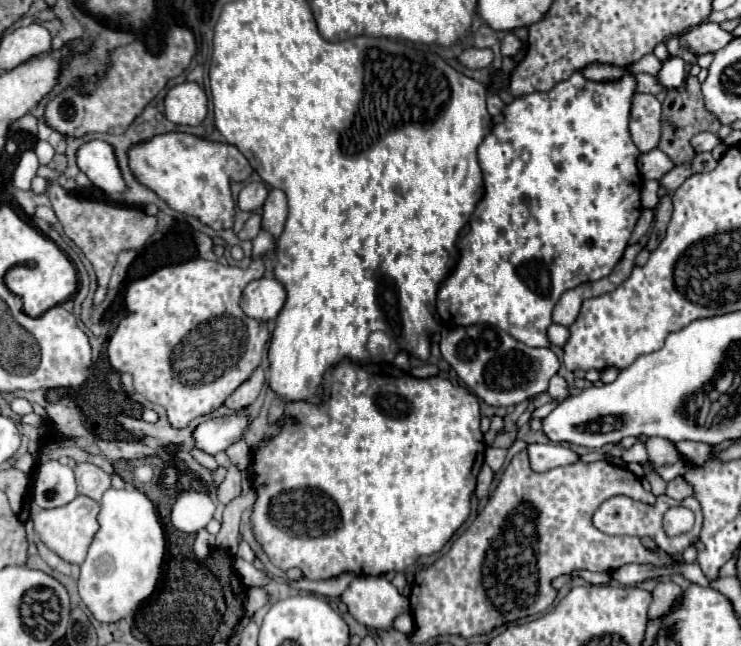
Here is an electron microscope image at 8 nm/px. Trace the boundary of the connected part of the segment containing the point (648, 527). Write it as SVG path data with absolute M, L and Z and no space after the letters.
M665 494L659 496L653 506L643 504L643 502L637 502L637 500L631 500L631 498L627 498L627 496L615 496L615 498L609 498L607 502L603 502L603 504L599 506L599 510L597 510L595 516L593 516L593 524L595 524L601 532L605 532L605 534L631 534L631 536L639 536L639 538L651 536L651 538L659 544L659 548L665 550L667 554L681 554L689 544L695 542L695 537L698 538L703 524L703 513L696 498L691 498L691 496L685 498L685 500L681 502L681 506L685 506L685 508L693 511L695 524L689 532L671 538L671 536L667 536L667 534L663 532L663 514L665 514L669 508L673 508L673 506L679 506L679 502L673 500L673 498L669 498L669 496L665 496Z

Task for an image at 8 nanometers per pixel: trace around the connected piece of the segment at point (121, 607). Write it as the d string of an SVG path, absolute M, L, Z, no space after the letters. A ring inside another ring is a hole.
M107 488L99 500L99 532L81 564L79 596L99 622L117 622L133 614L149 598L159 582L165 556L165 534L151 500L131 488Z

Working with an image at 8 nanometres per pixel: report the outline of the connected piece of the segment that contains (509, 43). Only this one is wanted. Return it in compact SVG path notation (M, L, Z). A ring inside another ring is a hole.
M509 32L509 34L503 38L503 42L501 42L501 54L503 54L503 56L515 56L521 48L523 48L523 42L521 42L513 32Z

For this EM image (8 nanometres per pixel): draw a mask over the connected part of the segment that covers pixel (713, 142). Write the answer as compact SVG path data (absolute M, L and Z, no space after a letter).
M703 132L691 138L691 146L695 146L695 152L711 152L717 144L719 144L719 136L711 132Z

